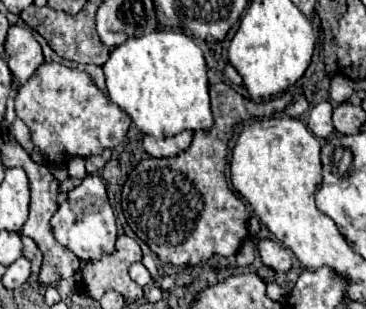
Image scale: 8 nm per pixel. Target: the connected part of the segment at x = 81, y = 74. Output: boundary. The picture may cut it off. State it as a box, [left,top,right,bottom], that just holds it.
[16,62,130,164]

